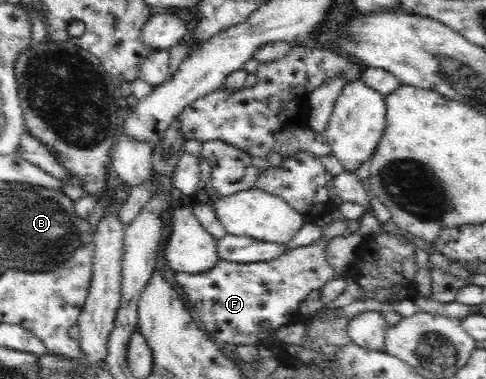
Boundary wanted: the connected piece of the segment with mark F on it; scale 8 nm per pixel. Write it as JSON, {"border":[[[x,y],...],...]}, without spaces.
{"border":[[[323,237],[309,245],[296,247],[282,254],[280,258],[274,258],[269,262],[254,262],[252,264],[237,264],[220,260],[214,268],[206,273],[188,274],[177,272],[175,282],[178,282],[180,290],[188,296],[188,302],[194,306],[198,318],[204,323],[205,332],[217,342],[225,344],[256,344],[280,345],[278,341],[271,341],[270,330],[276,330],[280,326],[297,323],[301,320],[298,306],[300,302],[312,292],[335,277],[336,270],[328,264],[326,247],[330,239]]]}

